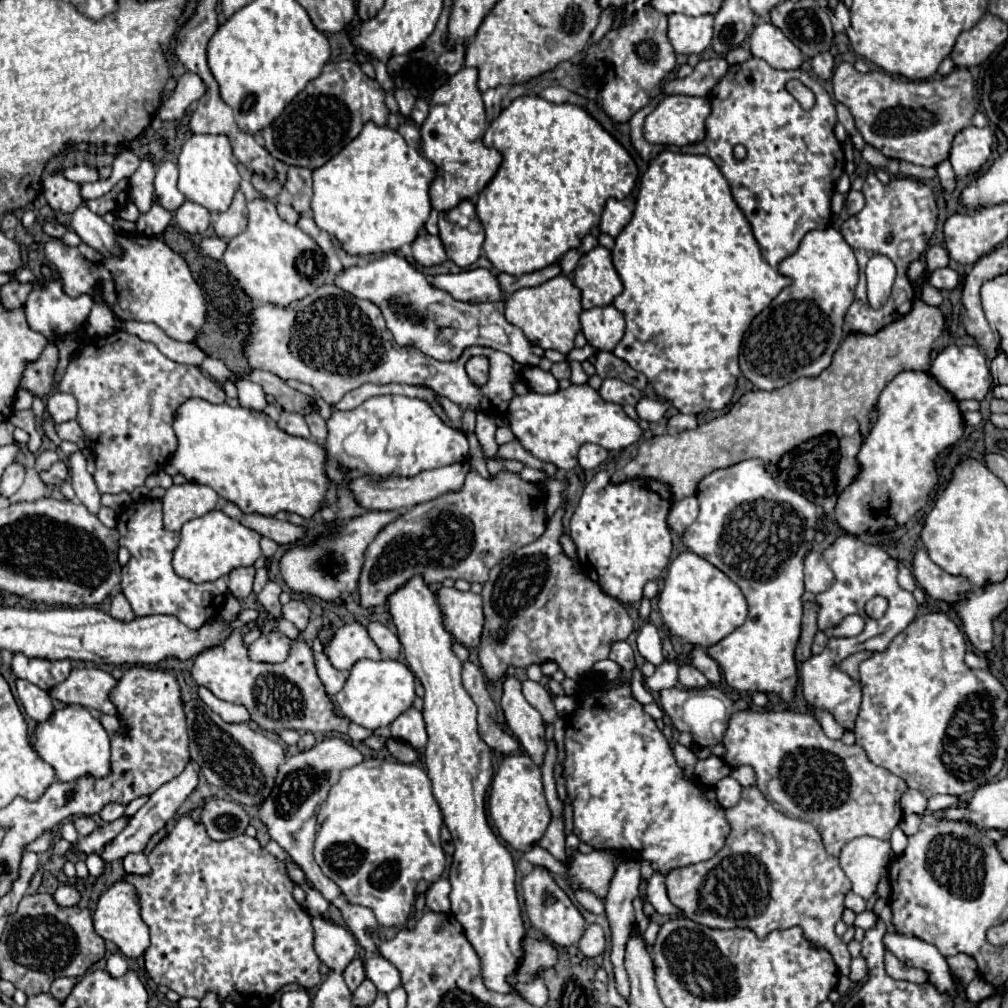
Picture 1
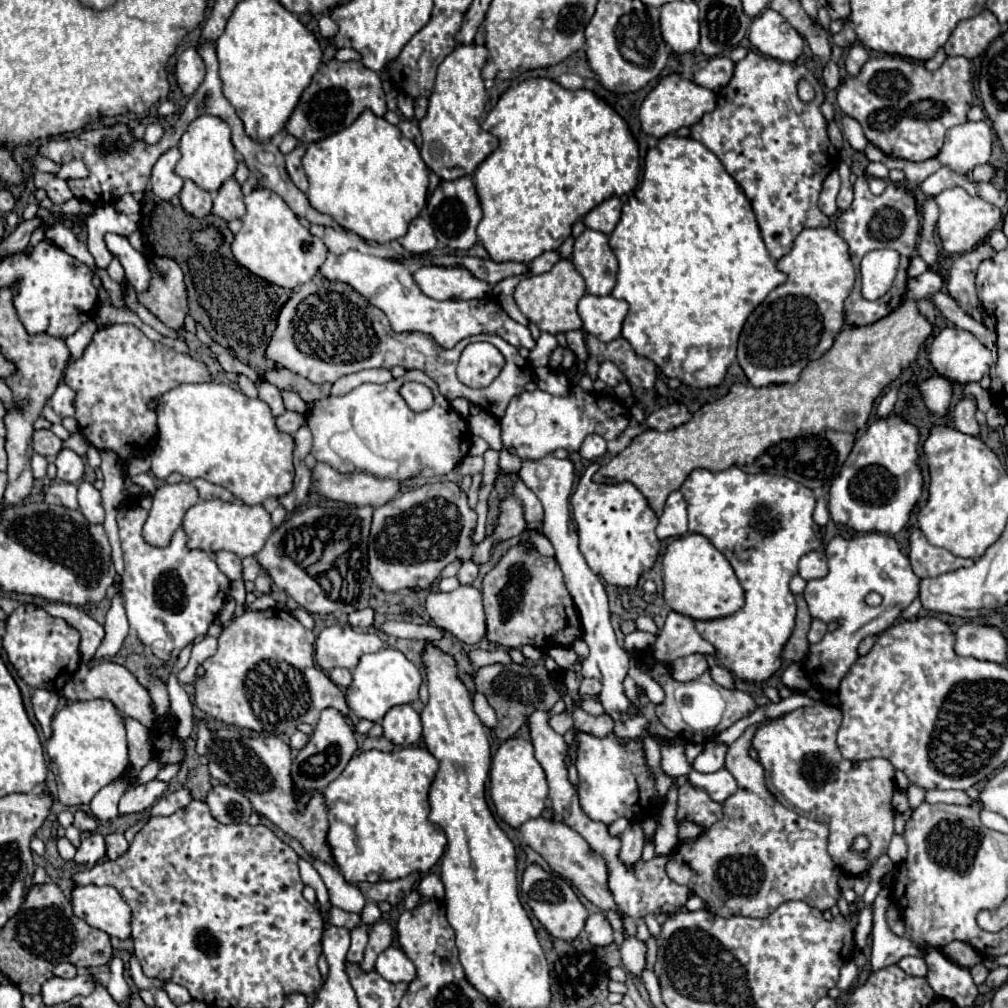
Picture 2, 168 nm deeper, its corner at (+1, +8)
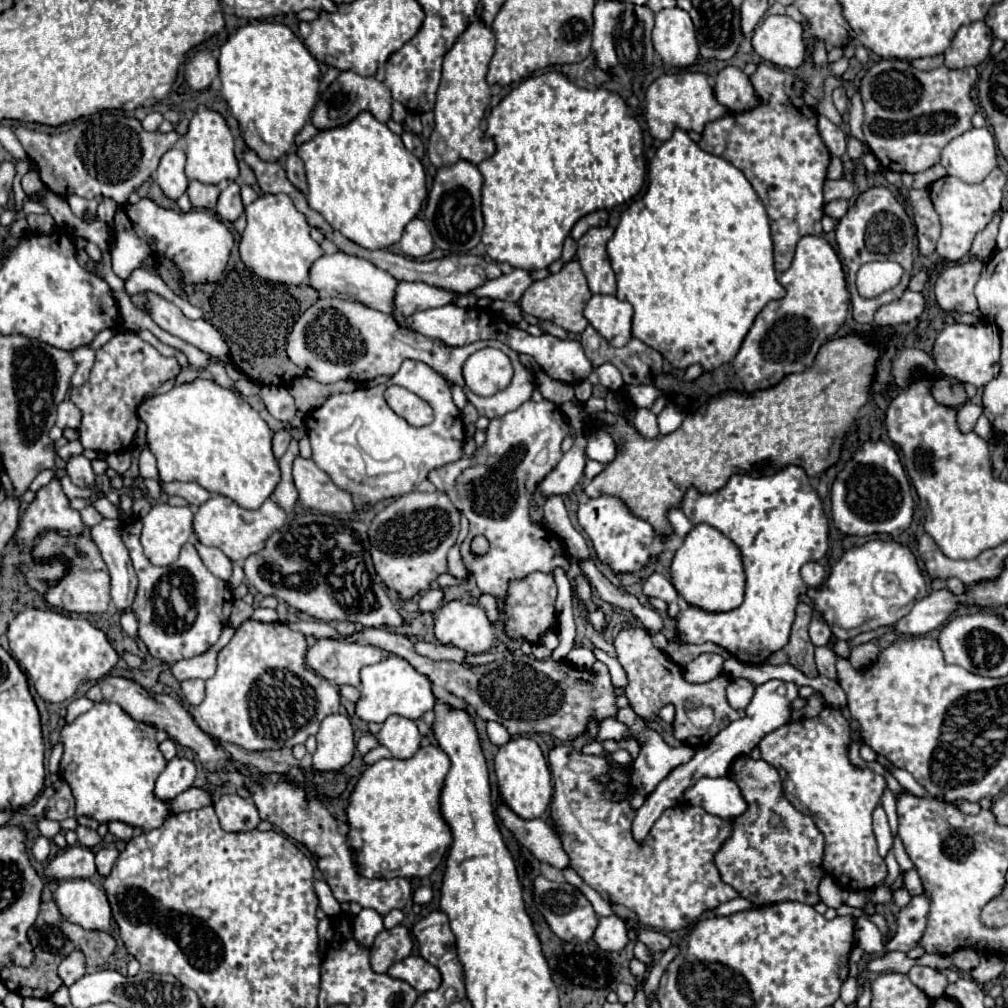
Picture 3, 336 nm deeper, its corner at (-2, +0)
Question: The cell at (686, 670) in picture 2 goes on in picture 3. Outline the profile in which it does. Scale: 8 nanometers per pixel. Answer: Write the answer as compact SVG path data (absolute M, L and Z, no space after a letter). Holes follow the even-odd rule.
M703 653L689 665L685 665L683 675L689 683L707 683L715 679L715 675L723 673L723 661L725 659L717 653Z

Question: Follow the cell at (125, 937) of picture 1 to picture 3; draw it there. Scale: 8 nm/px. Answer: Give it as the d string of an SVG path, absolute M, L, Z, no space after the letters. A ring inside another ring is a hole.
M89 879L61 881L53 893L53 901L67 921L77 923L83 929L111 931L111 907L105 891Z

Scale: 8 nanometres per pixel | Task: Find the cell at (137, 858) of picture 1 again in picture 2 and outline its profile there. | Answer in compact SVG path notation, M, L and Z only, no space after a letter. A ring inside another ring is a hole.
M112 833L112 835L108 835L108 837L106 837L106 843L108 843L108 859L118 859L118 857L122 857L122 855L128 851L128 847L130 847L130 843L124 839L122 833Z

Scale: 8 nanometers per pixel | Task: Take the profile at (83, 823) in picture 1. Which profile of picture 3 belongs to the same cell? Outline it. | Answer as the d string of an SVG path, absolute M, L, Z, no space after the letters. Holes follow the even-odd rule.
M83 825L77 827L77 837L79 837L79 843L81 843L83 847L89 847L89 849L99 847L99 843L101 843L97 831L95 831L95 829L89 829L89 827L83 827Z

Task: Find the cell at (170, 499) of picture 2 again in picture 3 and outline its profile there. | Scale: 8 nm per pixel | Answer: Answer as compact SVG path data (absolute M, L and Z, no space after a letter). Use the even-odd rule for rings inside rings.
M155 503L151 511L141 517L141 545L145 557L157 565L165 567L175 563L181 547L189 541L193 529L191 507L171 507L167 503Z

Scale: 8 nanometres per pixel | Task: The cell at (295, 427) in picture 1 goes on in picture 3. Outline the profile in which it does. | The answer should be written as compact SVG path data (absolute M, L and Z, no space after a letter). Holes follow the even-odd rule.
M277 431L277 433L273 435L273 455L275 455L277 461L279 461L279 459L283 457L283 453L287 451L289 441L291 441L291 435L289 435L287 431Z

